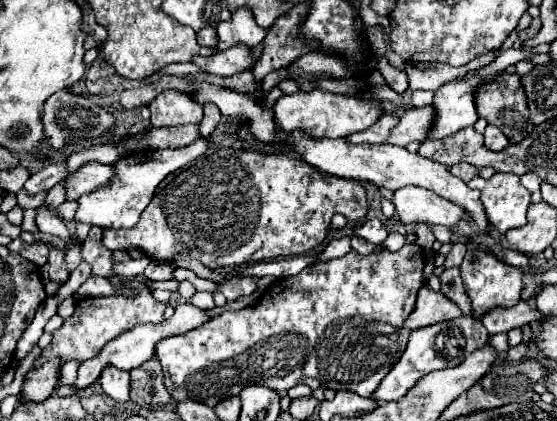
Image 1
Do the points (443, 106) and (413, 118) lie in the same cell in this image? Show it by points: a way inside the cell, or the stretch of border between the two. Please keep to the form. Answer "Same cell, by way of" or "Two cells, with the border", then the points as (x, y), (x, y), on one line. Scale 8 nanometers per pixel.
Two cells, with the border (425, 140), (425, 136), (427, 135), (428, 129), (432, 126), (432, 119), (434, 118), (432, 105)

